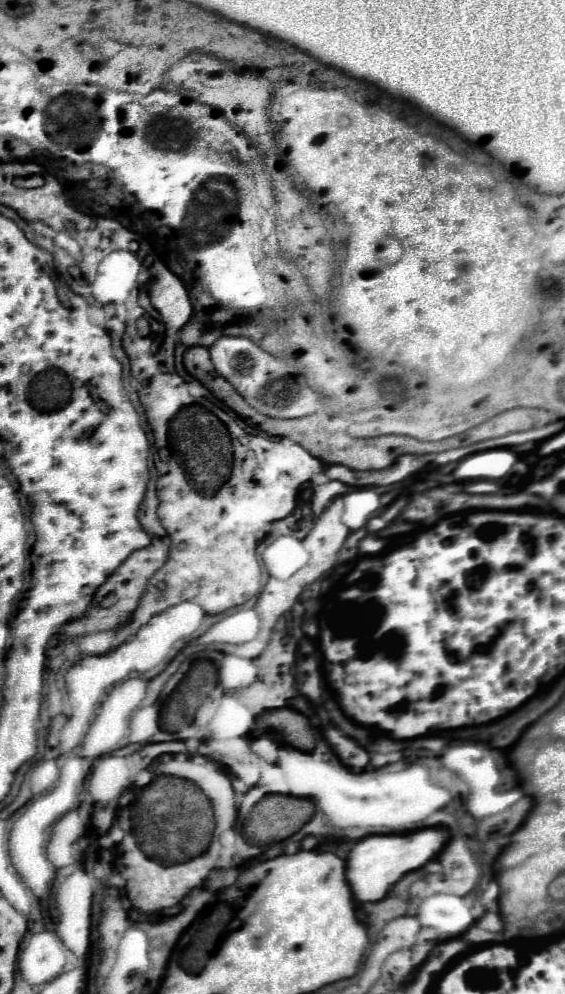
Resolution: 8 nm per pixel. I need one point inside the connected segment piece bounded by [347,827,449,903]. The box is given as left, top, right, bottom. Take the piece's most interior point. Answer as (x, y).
(376, 863)

